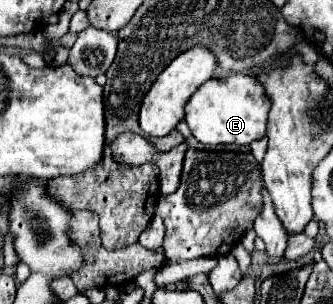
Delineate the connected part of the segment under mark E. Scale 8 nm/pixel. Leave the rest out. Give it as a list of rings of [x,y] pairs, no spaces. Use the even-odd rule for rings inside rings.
[[[228,74],[226,80],[212,78],[200,86],[188,100],[184,120],[192,136],[208,146],[248,146],[254,140],[266,136],[270,100],[264,92],[264,86],[258,78],[250,74]],[[226,90],[226,92],[224,92]],[[228,98],[228,100],[226,100]],[[228,102],[228,104],[226,104]]]

